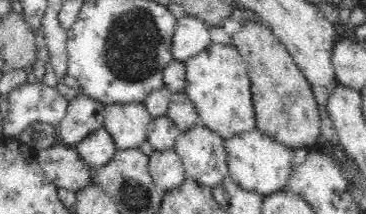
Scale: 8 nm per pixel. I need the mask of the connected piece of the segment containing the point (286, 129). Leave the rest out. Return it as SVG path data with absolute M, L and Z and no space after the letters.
M259 21L247 22L232 35L232 44L243 56L243 62L249 72L256 129L291 149L303 149L318 142L321 119L313 89L299 70L293 56L275 37L272 29Z

